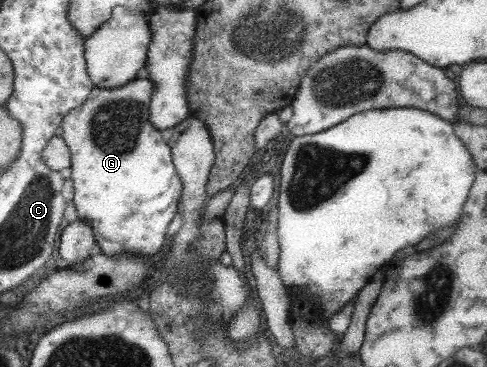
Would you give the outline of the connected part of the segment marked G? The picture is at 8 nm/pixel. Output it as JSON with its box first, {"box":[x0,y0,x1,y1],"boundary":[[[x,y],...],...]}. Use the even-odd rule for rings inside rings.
{"box":[60,76,182,257],"boundary":[[[139,76],[134,80],[123,84],[115,89],[101,89],[94,87],[90,96],[83,102],[79,108],[71,110],[66,117],[63,118],[60,128],[62,128],[63,141],[66,143],[68,150],[71,153],[71,165],[70,170],[70,192],[71,202],[76,210],[77,218],[80,222],[90,226],[94,234],[95,243],[100,248],[101,253],[107,256],[119,256],[119,254],[136,254],[140,257],[151,256],[154,252],[158,252],[158,248],[164,244],[164,236],[166,236],[166,226],[168,222],[172,220],[172,216],[176,214],[176,206],[178,204],[178,198],[182,193],[182,180],[176,174],[174,162],[171,158],[171,147],[166,146],[167,142],[164,142],[160,138],[160,132],[156,130],[156,134],[144,134],[150,130],[148,101],[150,100],[150,91],[152,90],[152,83],[148,79],[140,78]],[[124,218],[136,218],[136,222],[132,220],[130,224],[124,220]]]}

